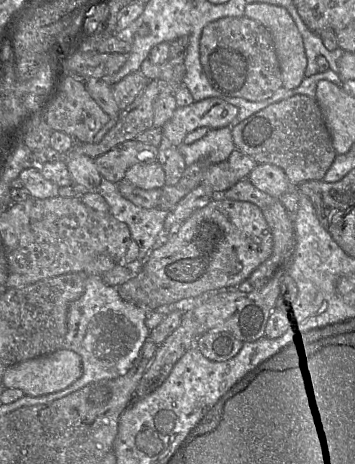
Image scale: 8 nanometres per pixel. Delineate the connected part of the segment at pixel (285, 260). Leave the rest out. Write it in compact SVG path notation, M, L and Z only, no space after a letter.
M280 200L263 208L262 212L273 236L273 250L271 256L250 275L249 282L274 278L279 273L288 274L295 248L293 219Z

